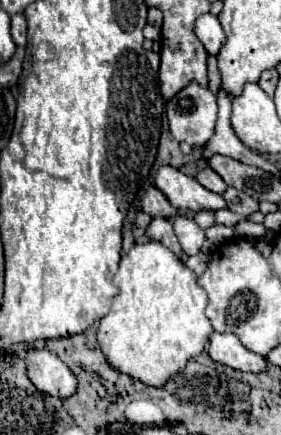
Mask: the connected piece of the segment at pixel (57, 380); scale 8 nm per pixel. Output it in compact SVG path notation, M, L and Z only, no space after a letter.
M31 349L25 355L25 365L33 385L43 393L67 399L77 391L77 377L73 371L47 349Z

